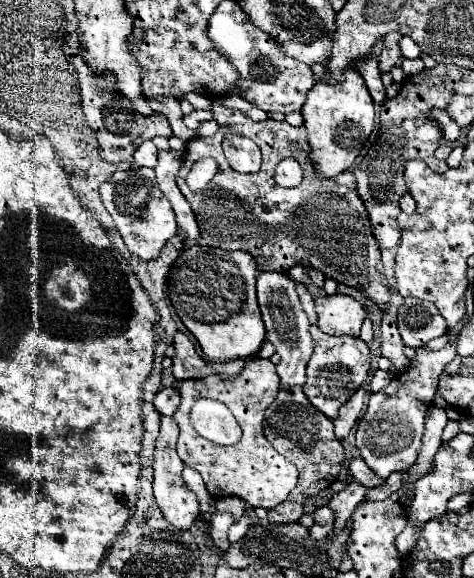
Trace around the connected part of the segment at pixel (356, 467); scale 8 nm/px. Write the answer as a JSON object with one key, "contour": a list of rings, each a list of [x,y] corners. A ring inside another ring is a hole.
{"contour":[[[354,458],[348,466],[348,472],[354,476],[356,482],[362,482],[366,488],[376,488],[376,486],[382,486],[386,482],[386,478],[376,476],[362,458]]]}

